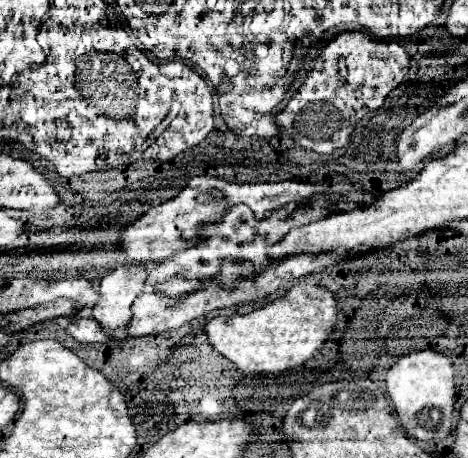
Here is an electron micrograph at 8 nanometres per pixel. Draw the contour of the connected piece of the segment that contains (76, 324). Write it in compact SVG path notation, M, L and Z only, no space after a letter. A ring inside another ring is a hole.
M76 317L70 321L66 331L80 343L110 343L110 339L104 335L104 329L94 323L94 319L82 319Z

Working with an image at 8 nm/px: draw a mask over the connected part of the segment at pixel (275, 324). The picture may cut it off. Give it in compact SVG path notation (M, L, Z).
M294 285L286 297L248 315L214 317L206 325L212 347L230 359L242 373L282 373L302 365L322 351L338 321L336 295L326 287Z

